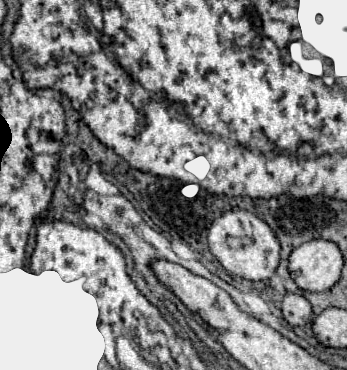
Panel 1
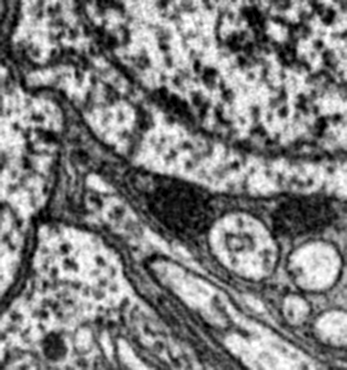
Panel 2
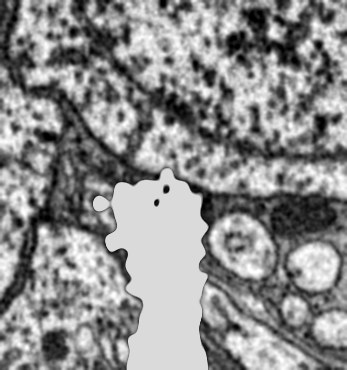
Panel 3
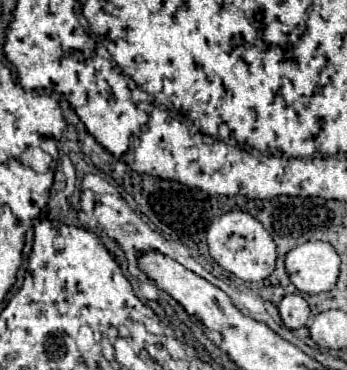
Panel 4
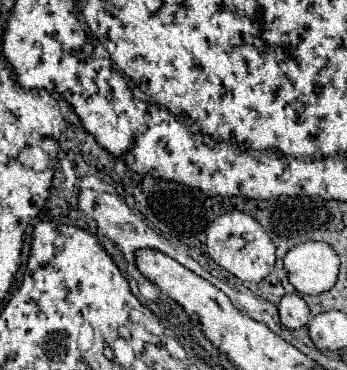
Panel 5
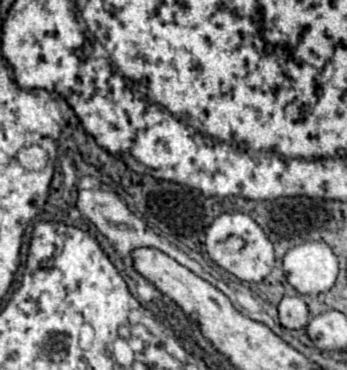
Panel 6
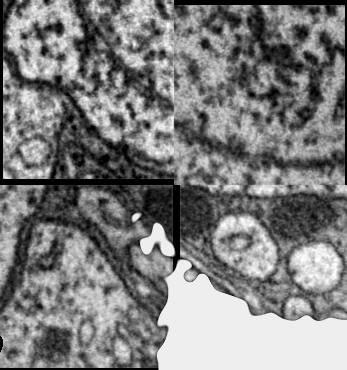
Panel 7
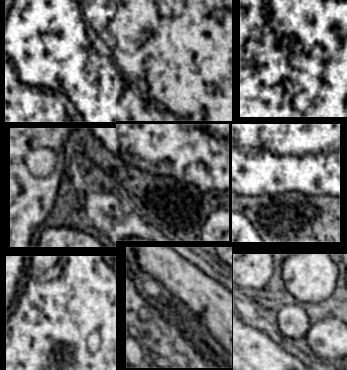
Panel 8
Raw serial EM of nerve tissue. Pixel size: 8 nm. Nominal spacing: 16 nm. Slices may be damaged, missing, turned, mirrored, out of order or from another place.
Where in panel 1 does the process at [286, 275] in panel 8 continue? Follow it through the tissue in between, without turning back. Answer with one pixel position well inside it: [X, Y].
[316, 265]

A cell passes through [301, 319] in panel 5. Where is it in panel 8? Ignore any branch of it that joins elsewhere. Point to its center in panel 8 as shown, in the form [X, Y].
[293, 320]

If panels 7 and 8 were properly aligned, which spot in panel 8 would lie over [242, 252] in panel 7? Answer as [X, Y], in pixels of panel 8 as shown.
[237, 261]

